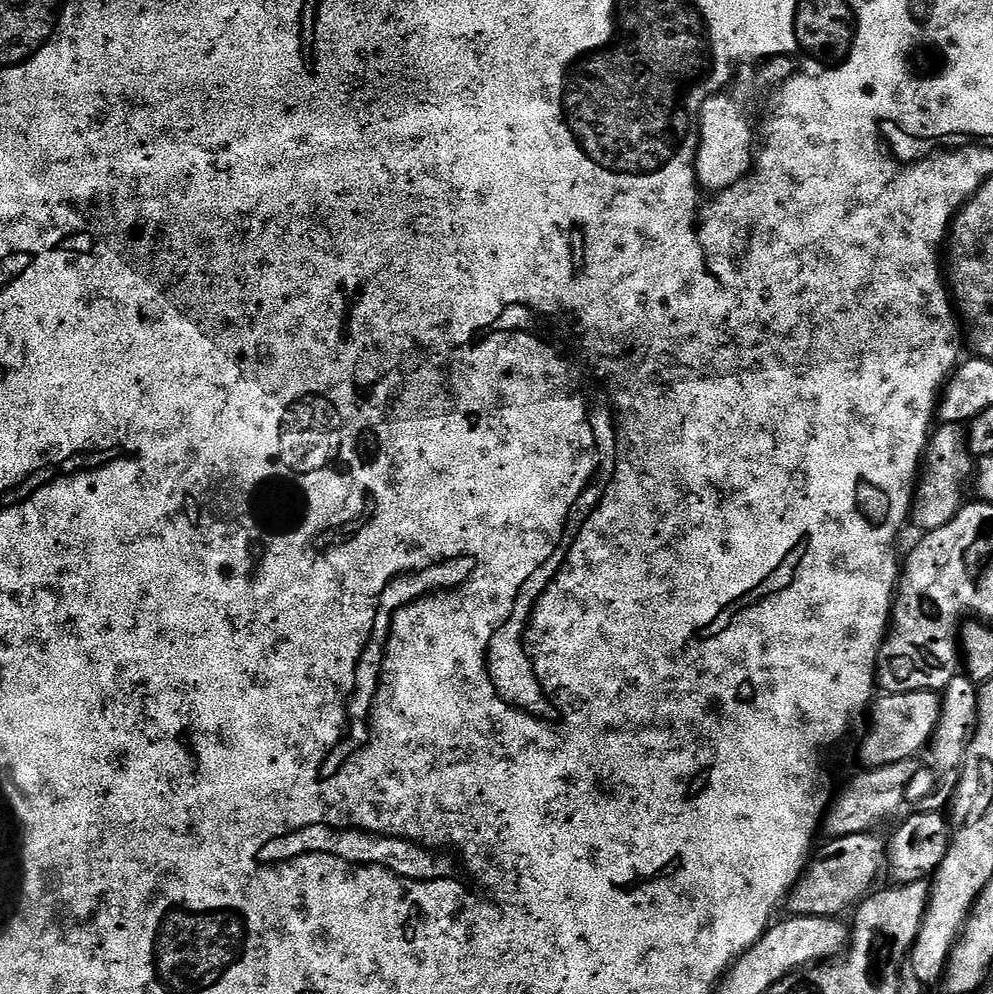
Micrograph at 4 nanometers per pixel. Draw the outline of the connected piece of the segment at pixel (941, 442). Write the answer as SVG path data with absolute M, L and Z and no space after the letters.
M940 424L928 437L928 448L916 481L916 499L912 501L911 523L916 523L921 533L950 523L966 503L964 487L967 484L969 487L973 476L974 457L968 448L967 431L958 424Z

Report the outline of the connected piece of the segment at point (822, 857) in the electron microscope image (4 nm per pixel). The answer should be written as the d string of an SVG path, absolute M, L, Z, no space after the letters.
M875 831L863 832L829 839L829 844L821 843L818 851L809 859L804 875L789 892L787 911L794 916L840 918L847 908L855 909L877 887L876 879L880 871L883 873L886 868L886 840L876 835Z

